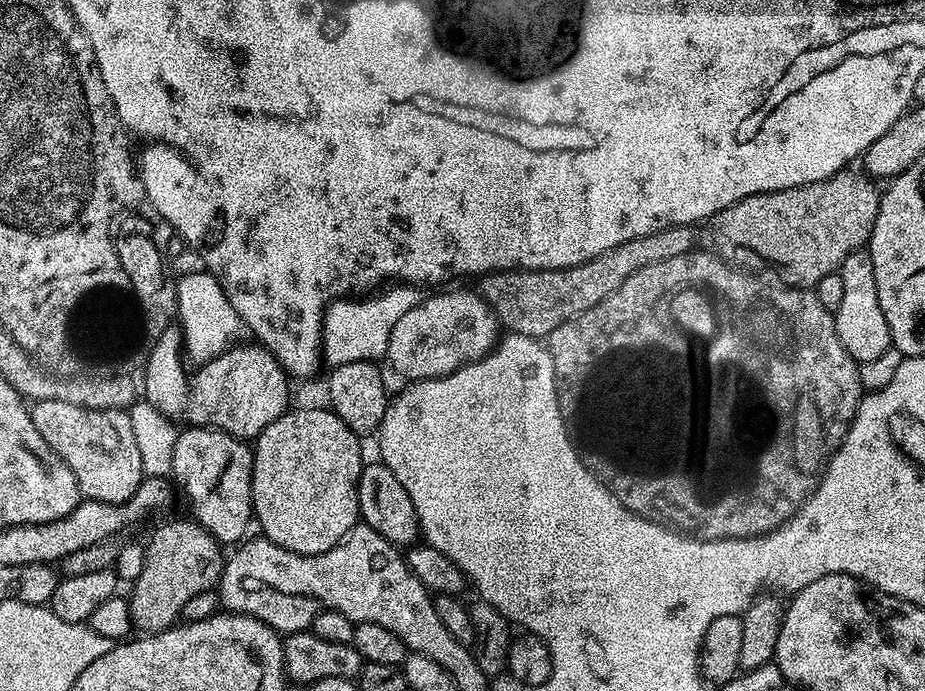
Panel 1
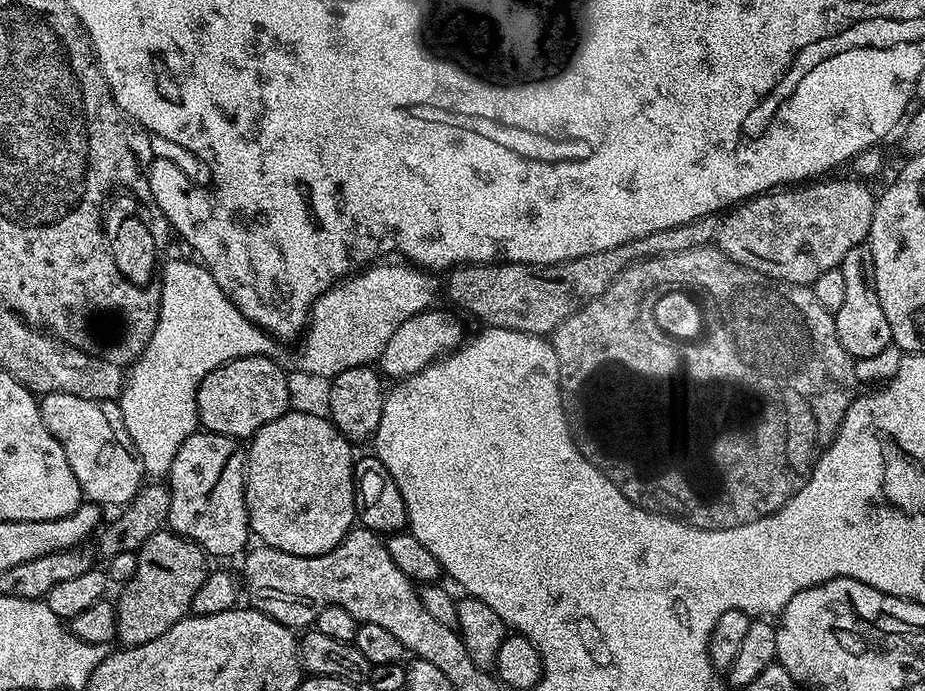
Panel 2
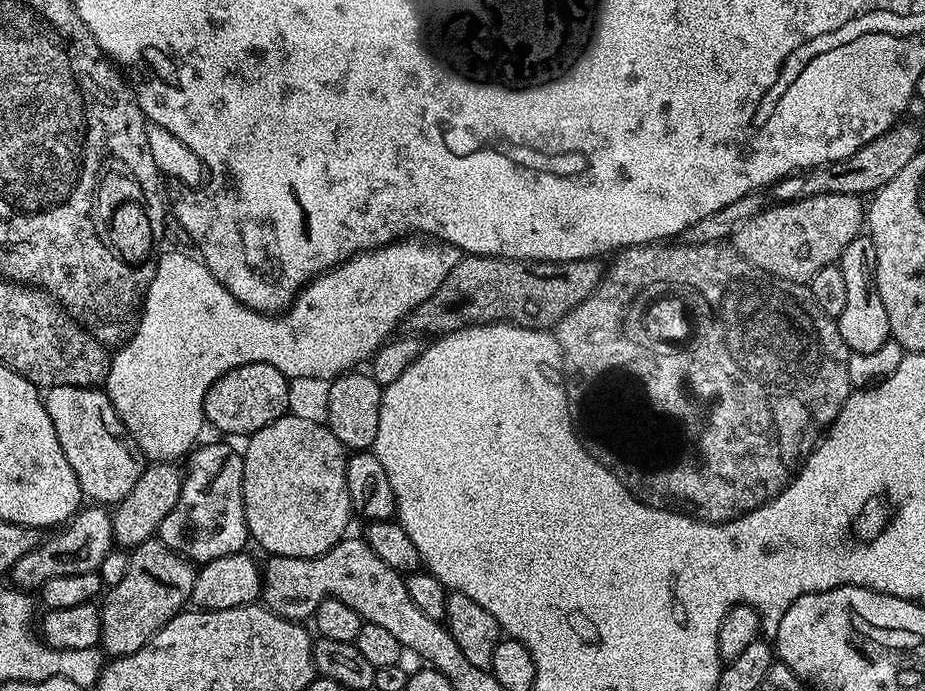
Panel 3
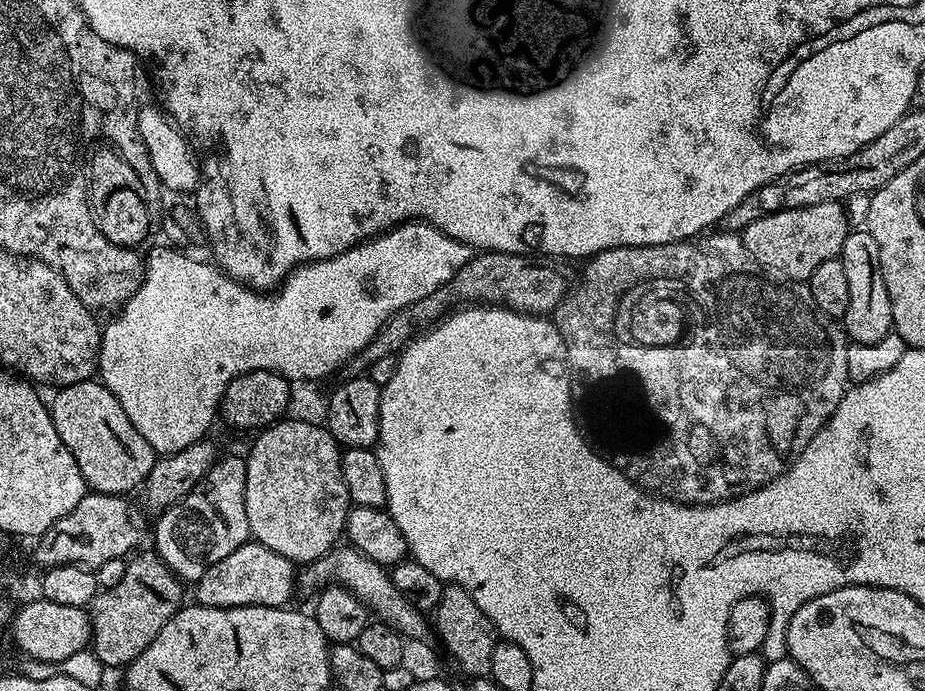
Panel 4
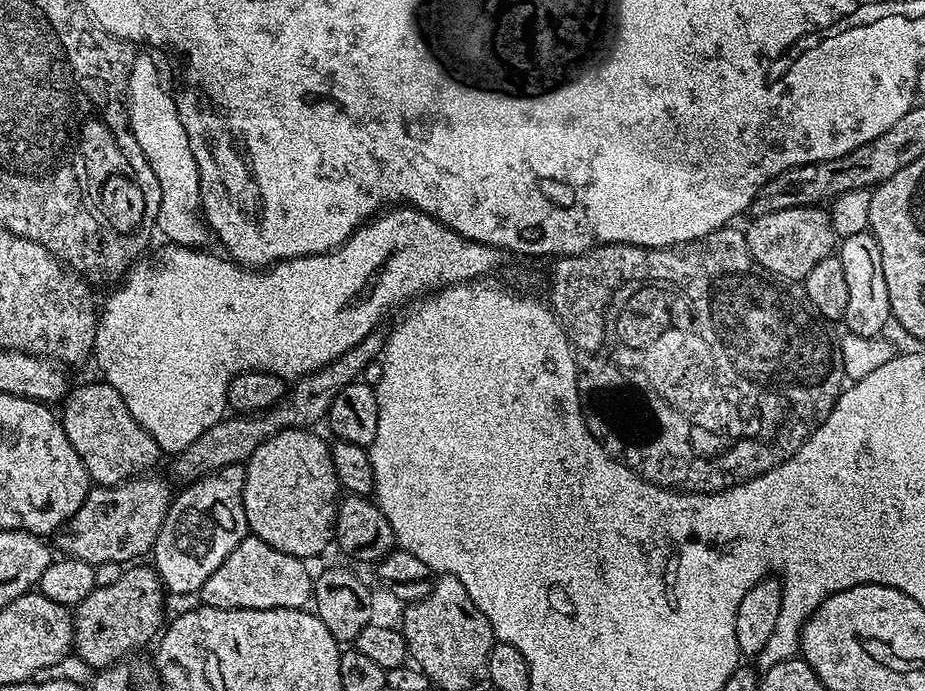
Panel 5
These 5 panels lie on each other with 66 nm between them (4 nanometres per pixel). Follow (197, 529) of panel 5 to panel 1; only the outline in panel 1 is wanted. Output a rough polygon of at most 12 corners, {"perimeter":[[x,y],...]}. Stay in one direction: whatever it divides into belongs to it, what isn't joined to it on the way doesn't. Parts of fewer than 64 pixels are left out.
{"perimeter":[[188,426],[171,479],[221,546],[249,535],[253,449]]}

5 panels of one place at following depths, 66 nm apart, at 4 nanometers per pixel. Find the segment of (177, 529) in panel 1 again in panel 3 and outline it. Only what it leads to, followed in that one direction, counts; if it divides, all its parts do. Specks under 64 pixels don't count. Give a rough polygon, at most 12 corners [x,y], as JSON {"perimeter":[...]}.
{"perimeter":[[158,538],[99,605],[99,647],[142,650],[192,599],[193,561]]}

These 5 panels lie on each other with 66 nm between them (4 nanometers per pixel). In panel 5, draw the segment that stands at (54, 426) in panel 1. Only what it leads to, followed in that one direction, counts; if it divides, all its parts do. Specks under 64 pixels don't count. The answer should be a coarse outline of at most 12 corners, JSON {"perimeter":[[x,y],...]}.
{"perimeter":[[109,384],[73,387],[64,433],[93,485],[162,453]]}

